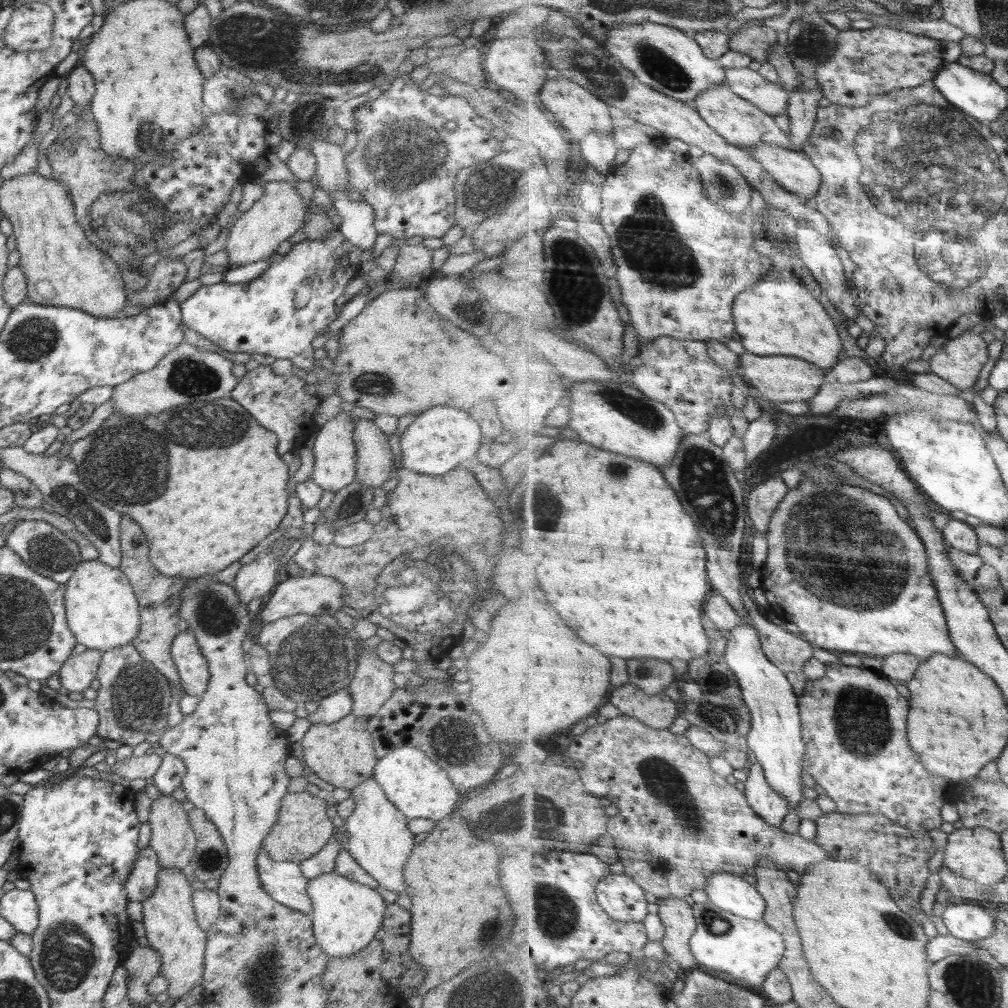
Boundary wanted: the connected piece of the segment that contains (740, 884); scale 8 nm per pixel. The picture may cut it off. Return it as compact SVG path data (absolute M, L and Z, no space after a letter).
M719 872L709 880L705 892L716 906L738 916L765 920L769 904L756 884L750 884L740 875Z

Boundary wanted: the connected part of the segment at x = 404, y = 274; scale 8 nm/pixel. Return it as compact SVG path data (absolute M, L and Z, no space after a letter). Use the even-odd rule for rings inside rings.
M422 242L406 243L400 247L395 272L407 286L414 286L421 277L431 274L432 251Z

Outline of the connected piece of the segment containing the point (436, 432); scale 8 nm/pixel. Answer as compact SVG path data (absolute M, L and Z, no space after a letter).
M434 406L420 414L405 430L400 438L402 461L400 466L405 469L428 476L440 476L460 466L464 460L470 460L478 444L482 440L478 424L458 408L450 406Z

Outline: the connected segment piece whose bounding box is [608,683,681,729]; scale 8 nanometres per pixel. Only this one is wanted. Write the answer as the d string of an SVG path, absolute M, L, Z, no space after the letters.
M634 683L617 688L608 701L624 715L639 718L652 728L669 729L681 716L681 708L668 694L651 695Z

